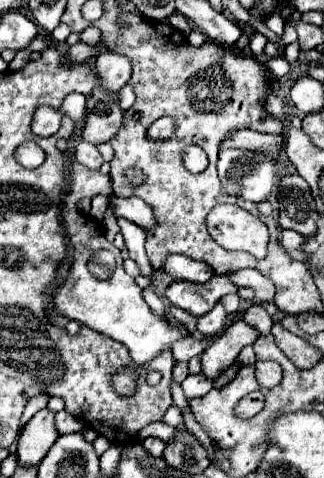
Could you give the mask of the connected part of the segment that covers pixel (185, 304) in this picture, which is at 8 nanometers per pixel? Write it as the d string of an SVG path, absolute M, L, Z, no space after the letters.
M216 275L214 279L210 279L204 285L184 281L184 279L174 281L166 289L164 295L170 299L172 305L178 305L178 307L186 309L188 313L192 313L194 317L200 317L200 315L208 313L222 295L236 293L236 291L238 291L238 287L226 275Z

